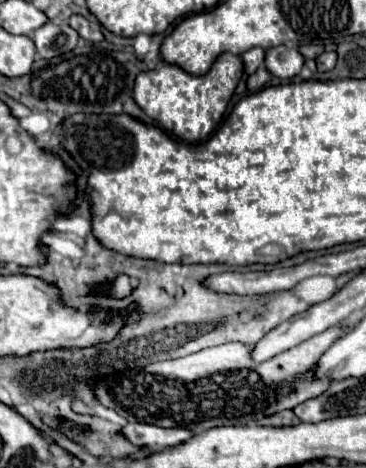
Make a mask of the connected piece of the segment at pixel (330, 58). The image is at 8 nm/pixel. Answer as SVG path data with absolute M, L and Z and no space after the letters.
M331 51L331 53L323 53L323 55L319 55L317 59L317 71L331 71L333 67L335 67L335 61L337 61L337 55Z

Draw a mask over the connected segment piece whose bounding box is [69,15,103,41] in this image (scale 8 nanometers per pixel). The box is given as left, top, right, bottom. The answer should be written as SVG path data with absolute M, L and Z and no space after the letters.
M73 15L73 17L69 19L69 25L71 25L85 41L103 41L101 31L99 31L99 29L93 29L91 23L89 23L85 17L81 17L81 15Z

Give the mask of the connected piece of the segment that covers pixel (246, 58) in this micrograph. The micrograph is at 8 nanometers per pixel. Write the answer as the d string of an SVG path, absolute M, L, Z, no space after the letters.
M255 47L255 49L249 49L247 53L243 53L241 59L243 59L243 65L245 65L245 73L251 75L251 73L255 73L257 67L263 63L265 51L263 51L261 47Z

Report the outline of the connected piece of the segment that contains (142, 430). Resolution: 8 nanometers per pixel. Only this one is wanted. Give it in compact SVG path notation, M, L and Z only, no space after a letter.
M127 423L123 429L121 429L121 435L145 449L145 451L155 451L155 449L167 449L167 447L173 447L173 445L179 445L183 441L187 441L193 433L187 431L187 429L165 429L165 427L157 427L157 425L149 425L149 423Z

